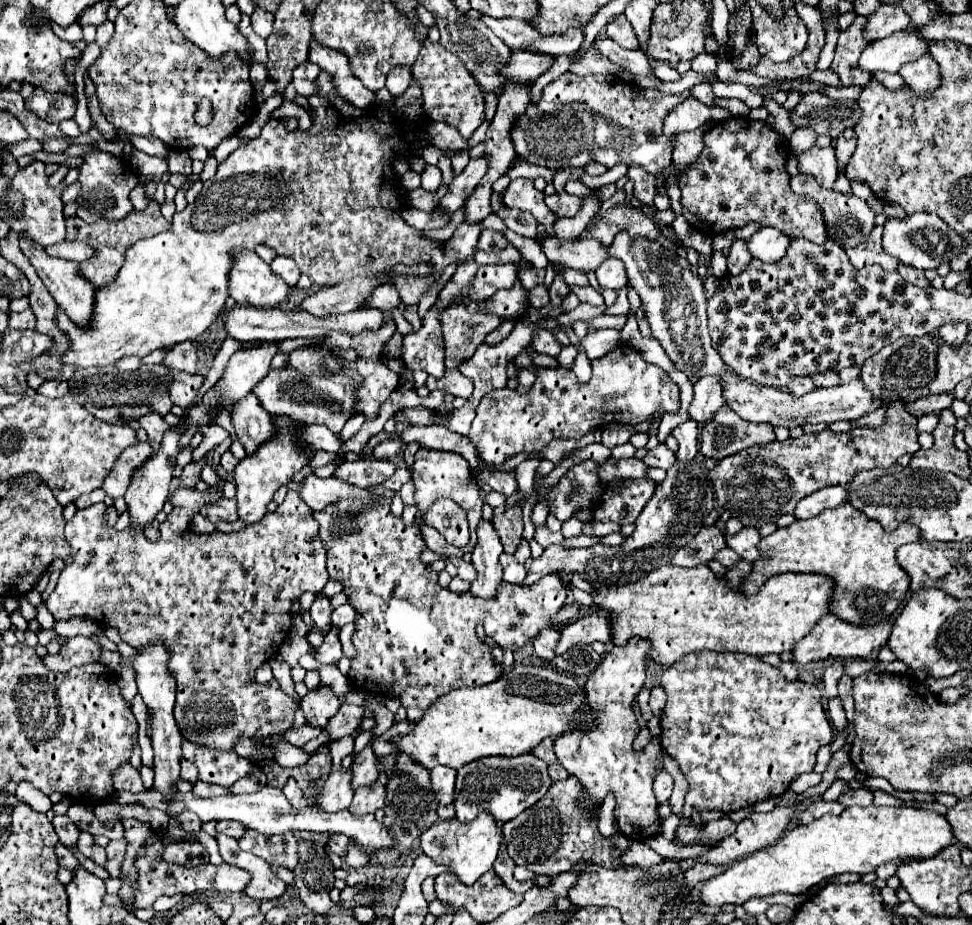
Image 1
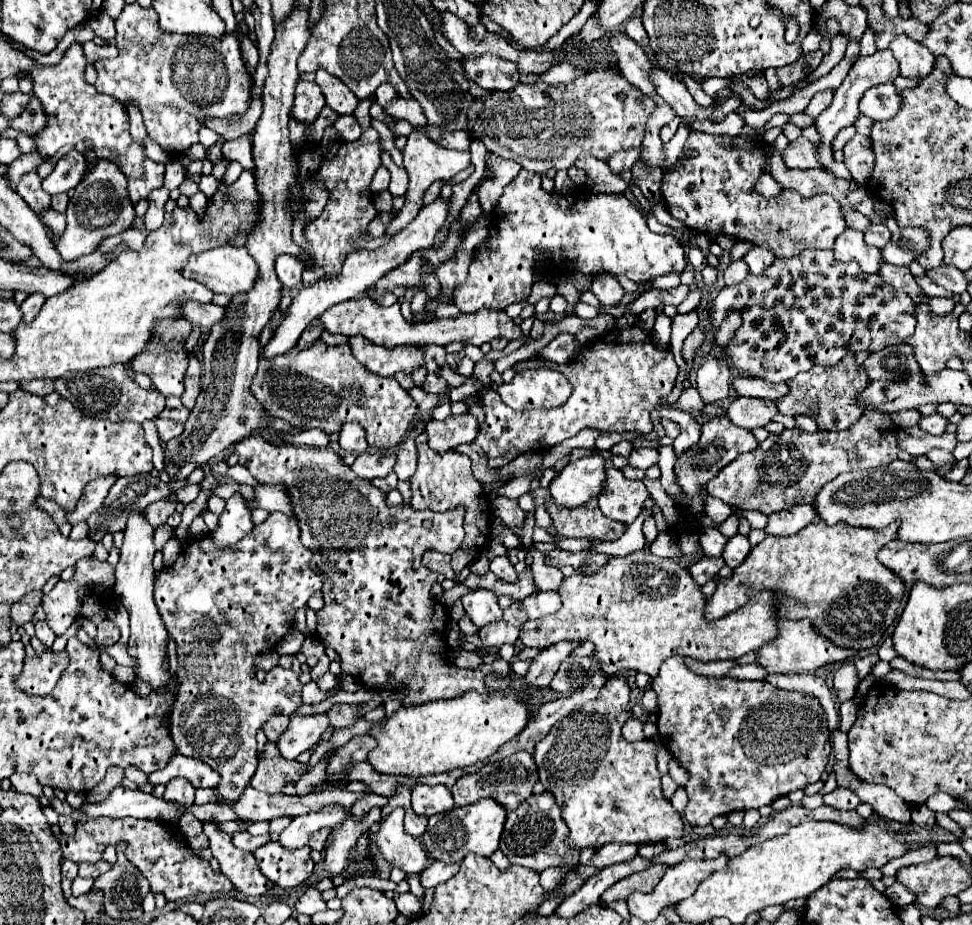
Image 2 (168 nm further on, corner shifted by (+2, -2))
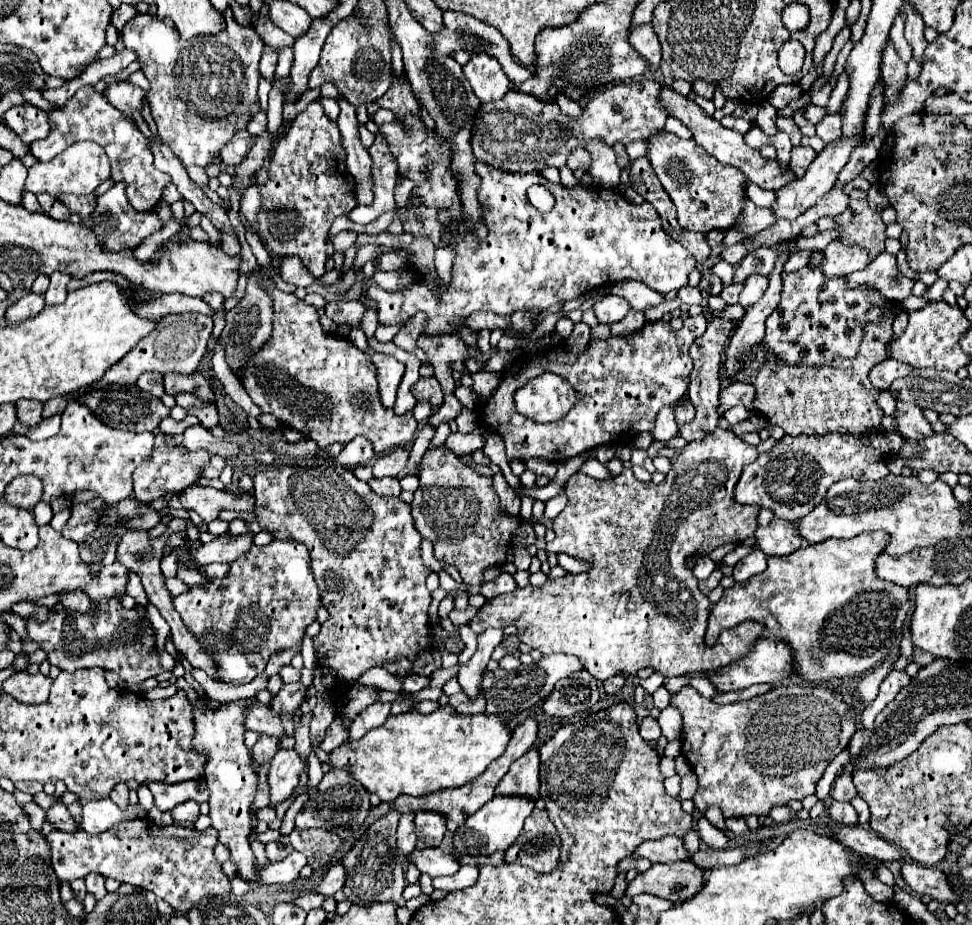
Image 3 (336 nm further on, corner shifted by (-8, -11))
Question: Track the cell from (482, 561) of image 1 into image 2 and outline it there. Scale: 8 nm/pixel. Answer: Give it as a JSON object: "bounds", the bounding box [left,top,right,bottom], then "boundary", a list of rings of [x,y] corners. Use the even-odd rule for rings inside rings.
{"bounds":[461,588,503,630],"boundary":[[[479,588],[471,594],[465,594],[461,600],[463,600],[463,608],[465,608],[467,616],[477,626],[477,630],[481,630],[489,622],[501,620],[501,616],[503,616],[503,610],[497,604],[495,592]]]}

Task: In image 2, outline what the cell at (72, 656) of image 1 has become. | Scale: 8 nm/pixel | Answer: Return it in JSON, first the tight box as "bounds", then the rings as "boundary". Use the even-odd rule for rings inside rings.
{"bounds":[15,652,69,696],"boundary":[[[45,652],[41,656],[25,658],[23,670],[15,680],[15,686],[21,692],[27,692],[29,696],[47,696],[55,688],[67,664],[69,664],[67,652],[59,652],[59,654]]]}

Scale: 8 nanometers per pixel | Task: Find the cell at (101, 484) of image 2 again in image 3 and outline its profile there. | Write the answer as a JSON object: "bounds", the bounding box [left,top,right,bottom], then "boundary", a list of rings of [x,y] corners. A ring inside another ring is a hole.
{"bounds":[63,497,107,543],"boundary":[[[101,497],[91,499],[87,503],[73,503],[71,505],[71,517],[67,525],[63,527],[63,537],[69,537],[77,543],[81,543],[89,533],[97,529],[97,523],[101,515],[107,511],[107,503],[101,501]]]}

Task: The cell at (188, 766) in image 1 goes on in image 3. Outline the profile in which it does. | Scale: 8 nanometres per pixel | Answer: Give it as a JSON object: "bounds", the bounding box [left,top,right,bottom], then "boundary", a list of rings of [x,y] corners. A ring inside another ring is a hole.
{"bounds":[171,801,199,823],"boundary":[[[185,801],[183,805],[177,805],[175,809],[171,809],[173,821],[191,821],[195,823],[199,817],[199,803],[195,801]]]}

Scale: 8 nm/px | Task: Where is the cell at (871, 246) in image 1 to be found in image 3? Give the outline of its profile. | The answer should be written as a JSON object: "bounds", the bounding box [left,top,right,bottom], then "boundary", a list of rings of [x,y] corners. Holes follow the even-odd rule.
{"bounds":[821,239,871,277],"boundary":[[[841,239],[831,241],[823,253],[825,253],[825,265],[821,265],[821,269],[827,277],[849,275],[853,271],[865,269],[871,263],[867,249],[859,245],[847,245]]]}

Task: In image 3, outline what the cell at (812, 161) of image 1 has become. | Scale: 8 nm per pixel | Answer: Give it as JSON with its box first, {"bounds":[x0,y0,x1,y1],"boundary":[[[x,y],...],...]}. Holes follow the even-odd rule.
{"bounds":[791,145,815,177],"boundary":[[[803,145],[793,147],[793,151],[791,151],[791,167],[793,167],[797,177],[801,177],[801,173],[805,173],[805,169],[811,165],[813,157],[815,157],[815,151],[811,147],[803,147]]]}

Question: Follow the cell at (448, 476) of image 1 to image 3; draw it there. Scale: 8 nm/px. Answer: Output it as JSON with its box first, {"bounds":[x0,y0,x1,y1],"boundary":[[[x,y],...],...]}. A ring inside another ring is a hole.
{"bounds":[411,445,519,585],"boundary":[[[445,445],[427,449],[421,461],[419,489],[411,503],[411,515],[419,533],[433,541],[435,557],[447,565],[457,567],[465,585],[479,585],[483,571],[505,561],[505,551],[511,547],[511,533],[517,529],[519,519],[501,511],[499,497],[491,479],[473,471],[457,455],[449,453]],[[437,489],[459,491],[461,497],[437,497]]]}

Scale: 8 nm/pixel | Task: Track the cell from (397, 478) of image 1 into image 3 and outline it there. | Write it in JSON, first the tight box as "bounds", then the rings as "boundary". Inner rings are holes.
{"bounds":[369,477,401,497],"boundary":[[[389,477],[387,479],[369,479],[369,485],[377,495],[383,495],[383,497],[399,497],[401,495],[401,485],[395,477],[393,479],[389,479]]]}

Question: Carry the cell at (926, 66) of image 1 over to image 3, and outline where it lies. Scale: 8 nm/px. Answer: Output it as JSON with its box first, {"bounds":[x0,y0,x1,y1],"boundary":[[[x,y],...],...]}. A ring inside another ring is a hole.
{"bounds":[905,7,927,63],"boundary":[[[909,7],[907,19],[905,19],[905,39],[911,45],[913,57],[919,63],[923,61],[923,51],[925,51],[925,45],[927,45],[927,39],[923,37],[923,27],[925,27],[925,23],[921,21],[921,15],[913,7]]]}

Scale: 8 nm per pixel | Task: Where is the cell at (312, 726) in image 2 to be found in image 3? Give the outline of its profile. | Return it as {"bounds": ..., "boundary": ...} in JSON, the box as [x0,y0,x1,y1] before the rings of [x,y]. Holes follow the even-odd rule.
{"bounds":[269,749,307,807],"boundary":[[[279,749],[275,753],[269,769],[271,807],[279,805],[295,791],[305,767],[307,767],[307,759],[301,759],[295,749]]]}

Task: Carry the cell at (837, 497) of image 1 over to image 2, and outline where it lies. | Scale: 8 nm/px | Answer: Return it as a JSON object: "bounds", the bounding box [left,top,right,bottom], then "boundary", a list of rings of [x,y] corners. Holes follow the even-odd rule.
{"bounds":[765,504,817,536],"boundary":[[[813,504],[795,506],[783,512],[773,512],[769,516],[769,522],[765,526],[765,532],[769,536],[793,536],[807,524],[811,524],[817,518]]]}

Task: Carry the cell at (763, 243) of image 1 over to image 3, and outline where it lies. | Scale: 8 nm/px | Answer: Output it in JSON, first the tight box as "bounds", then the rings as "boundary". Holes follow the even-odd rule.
{"bounds":[739,273,769,307],"boundary":[[[757,273],[755,275],[749,275],[747,281],[745,281],[745,287],[741,291],[741,301],[739,303],[743,307],[749,307],[749,305],[757,303],[757,299],[761,299],[761,295],[765,293],[767,285],[769,285],[769,277],[757,275]]]}

